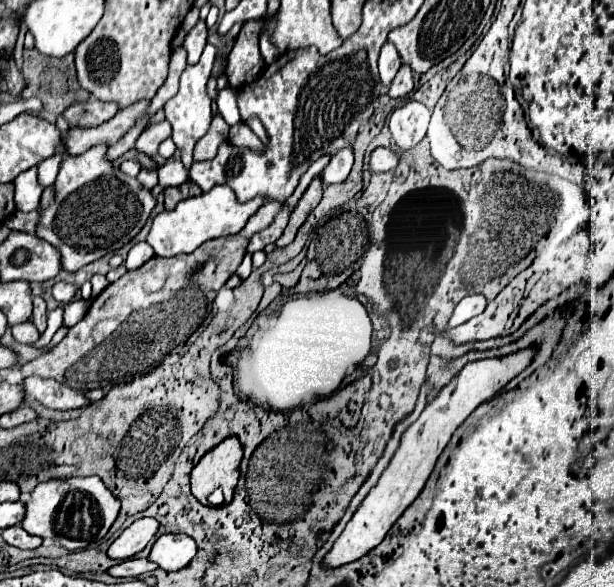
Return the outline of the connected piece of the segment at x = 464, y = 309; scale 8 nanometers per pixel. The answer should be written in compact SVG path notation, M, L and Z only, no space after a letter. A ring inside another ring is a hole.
M474 293L474 295L466 295L454 309L450 321L448 321L448 327L458 327L462 325L464 321L476 317L478 313L482 313L486 309L486 297L480 295L480 293Z

